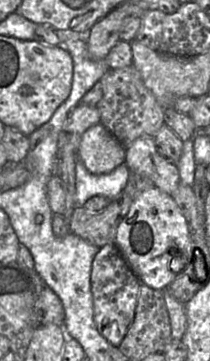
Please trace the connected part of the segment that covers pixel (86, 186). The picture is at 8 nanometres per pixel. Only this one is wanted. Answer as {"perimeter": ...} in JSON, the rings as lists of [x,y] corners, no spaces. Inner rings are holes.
{"perimeter":[[[76,163],[76,205],[83,206],[95,195],[102,195],[110,201],[117,197],[125,188],[130,170],[125,163],[108,174],[92,174],[84,164]]]}

